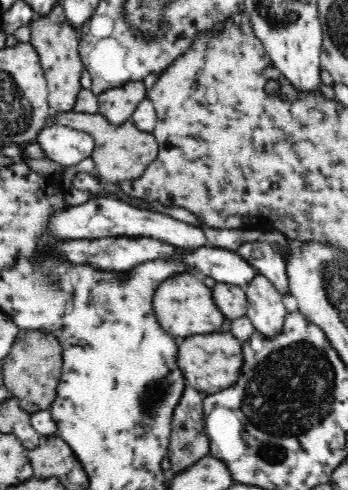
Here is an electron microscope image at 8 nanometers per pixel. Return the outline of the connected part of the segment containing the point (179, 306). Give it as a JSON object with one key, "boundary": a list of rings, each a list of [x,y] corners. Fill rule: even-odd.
{"boundary":[[[188,272],[174,273],[154,291],[153,309],[161,327],[173,337],[191,337],[226,330],[228,321],[219,311],[212,289]]]}

